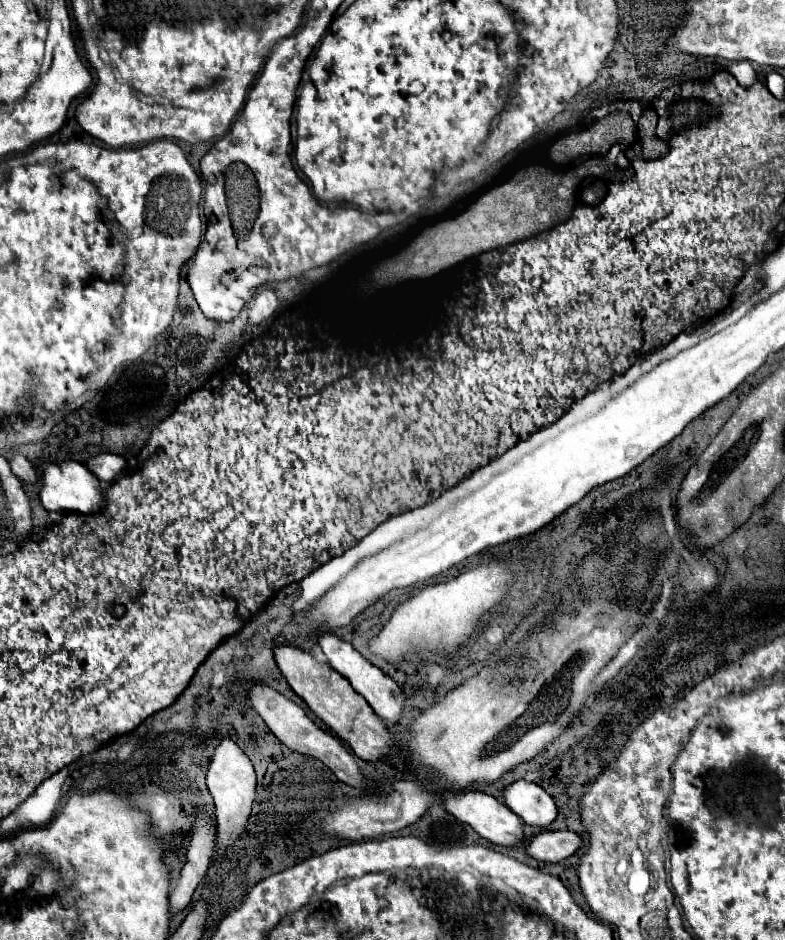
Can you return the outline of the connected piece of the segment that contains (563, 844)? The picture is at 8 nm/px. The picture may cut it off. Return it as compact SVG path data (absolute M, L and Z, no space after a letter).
M543 830L529 842L529 854L541 862L563 862L583 846L583 838L575 832Z

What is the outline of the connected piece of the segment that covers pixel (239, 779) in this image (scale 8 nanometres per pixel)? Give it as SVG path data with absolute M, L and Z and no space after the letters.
M223 738L221 744L215 748L215 756L211 760L209 772L207 772L207 788L213 794L215 800L215 814L217 814L217 834L219 834L219 850L223 852L233 840L237 840L237 836L241 836L253 800L255 800L255 786L257 786L257 776L253 770L251 760L247 758L247 754L229 738Z

